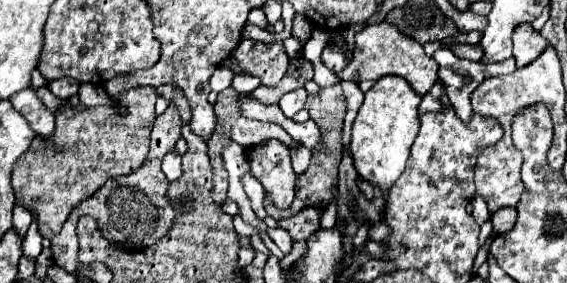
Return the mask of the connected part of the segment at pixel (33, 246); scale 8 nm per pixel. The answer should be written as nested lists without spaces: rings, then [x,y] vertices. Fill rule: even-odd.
[[[31,212],[31,216],[33,216],[33,222],[31,222],[31,226],[23,238],[23,254],[29,258],[37,258],[43,246],[41,246],[41,234],[37,228],[37,214]]]

